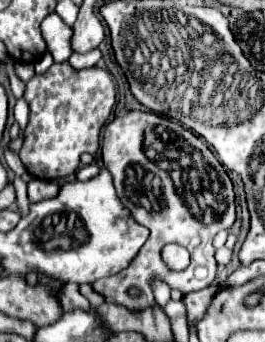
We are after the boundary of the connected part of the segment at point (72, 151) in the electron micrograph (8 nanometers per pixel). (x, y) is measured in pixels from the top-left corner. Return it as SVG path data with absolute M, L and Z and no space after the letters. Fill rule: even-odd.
M54 63L46 73L34 75L26 83L24 99L30 105L30 121L26 127L24 145L20 149L20 159L26 167L26 171L36 179L66 181L78 171L82 153L96 155L96 151L100 147L100 129L106 125L106 121L112 113L112 107L116 103L116 83L106 69L90 67L90 69L74 71L68 63L60 63L60 65Z

